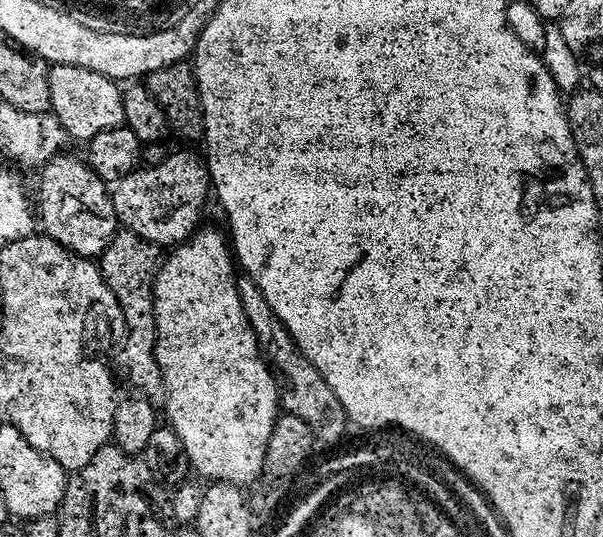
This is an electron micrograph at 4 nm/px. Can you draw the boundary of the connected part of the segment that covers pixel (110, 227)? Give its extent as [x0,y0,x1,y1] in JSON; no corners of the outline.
[38,156,114,259]

